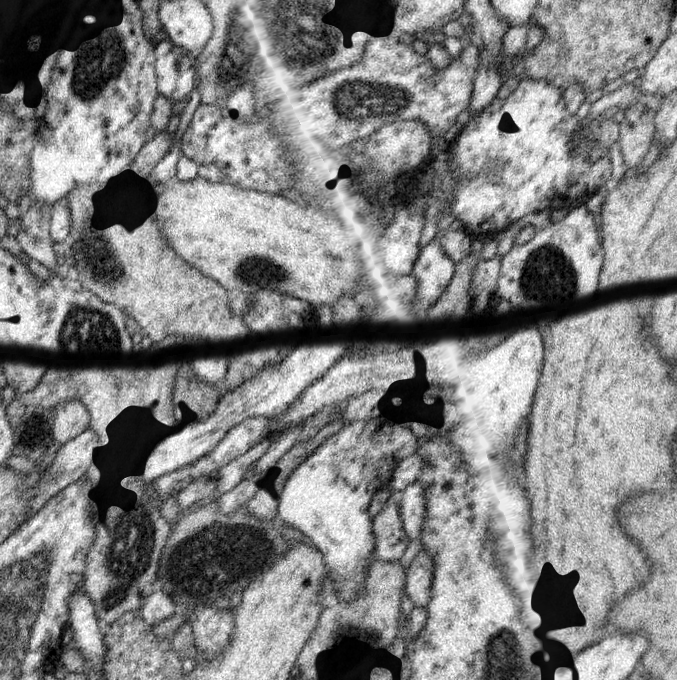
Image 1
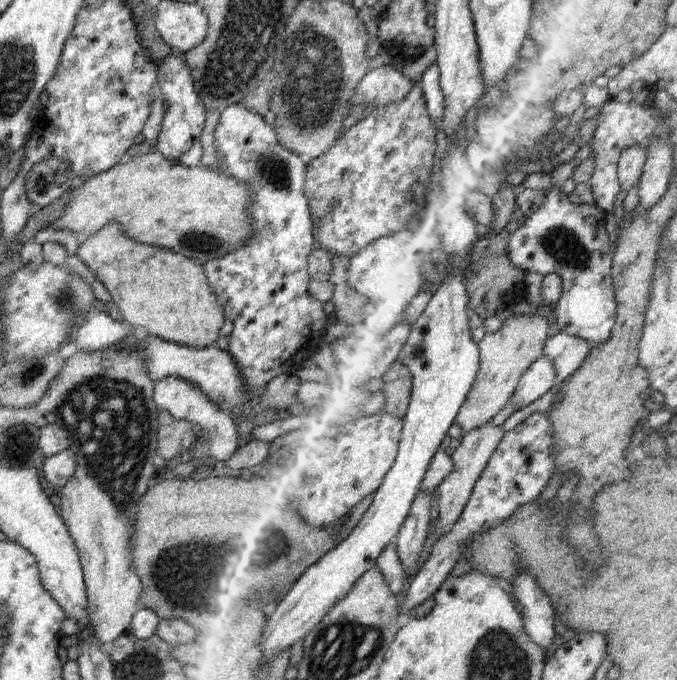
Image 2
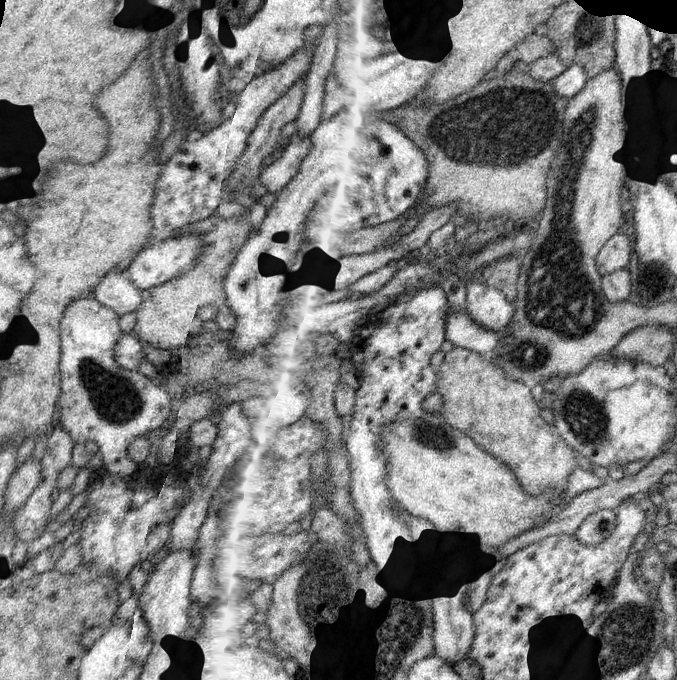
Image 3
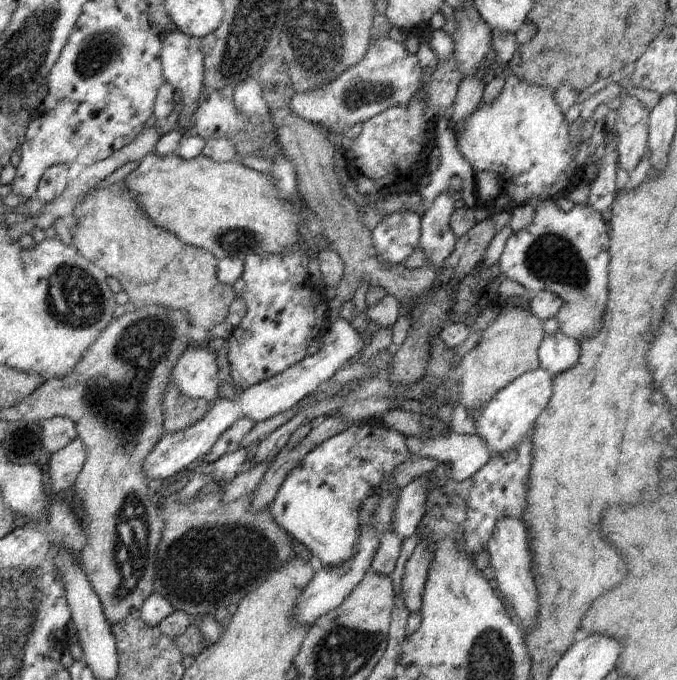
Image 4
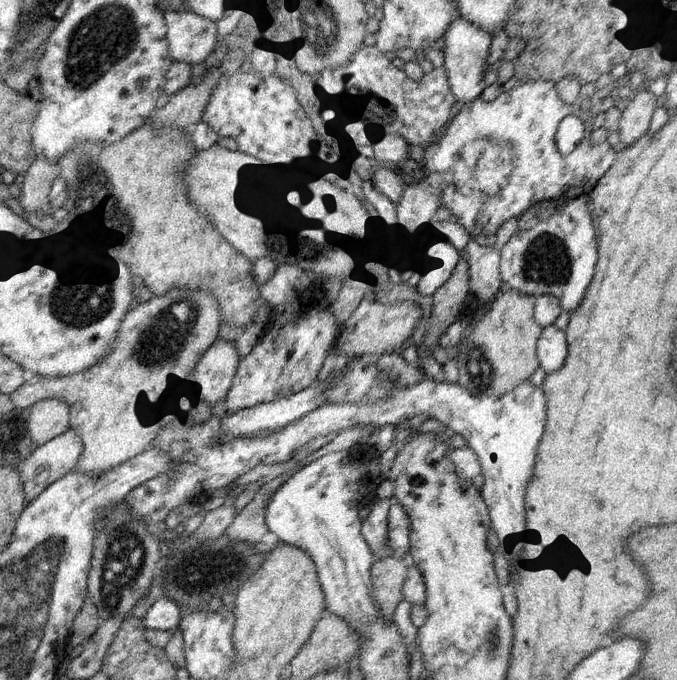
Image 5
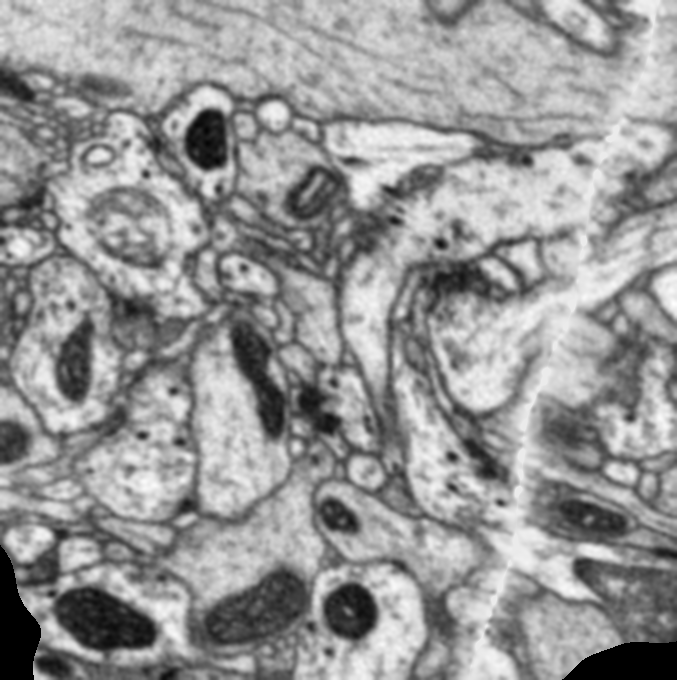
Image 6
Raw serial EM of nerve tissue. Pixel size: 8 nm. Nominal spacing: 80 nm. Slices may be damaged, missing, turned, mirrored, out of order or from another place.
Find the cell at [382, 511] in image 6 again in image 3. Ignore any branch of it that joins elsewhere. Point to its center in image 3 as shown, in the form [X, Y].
[561, 317]

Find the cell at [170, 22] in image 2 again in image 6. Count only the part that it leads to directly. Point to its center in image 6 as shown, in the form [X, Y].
[27, 541]

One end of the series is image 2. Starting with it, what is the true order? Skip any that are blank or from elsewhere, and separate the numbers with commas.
2, 3, 4, 1, 5, 6

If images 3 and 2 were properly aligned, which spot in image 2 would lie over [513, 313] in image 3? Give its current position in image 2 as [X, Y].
[157, 391]

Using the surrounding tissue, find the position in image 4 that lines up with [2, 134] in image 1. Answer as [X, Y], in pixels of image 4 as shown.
[0, 115]

